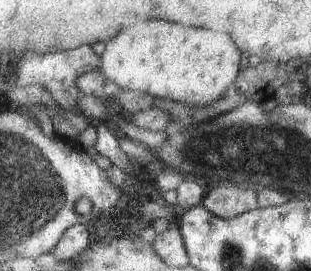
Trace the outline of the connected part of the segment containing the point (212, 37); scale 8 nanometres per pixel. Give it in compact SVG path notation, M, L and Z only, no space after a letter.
M160 19L144 21L120 33L102 55L104 75L126 90L152 93L192 107L210 107L226 95L242 73L244 55L226 33L194 29Z

